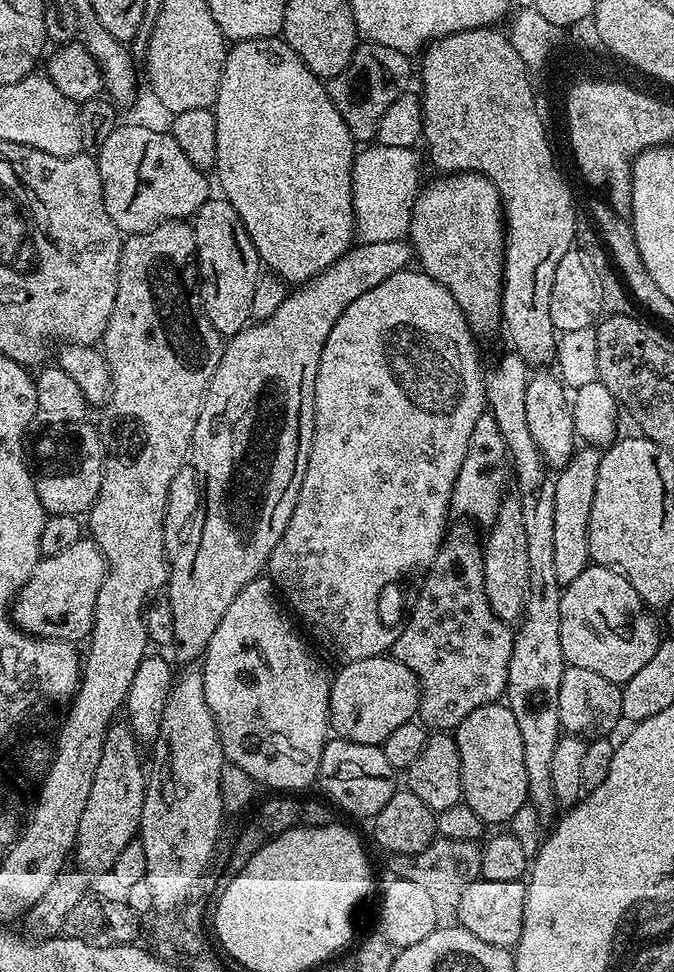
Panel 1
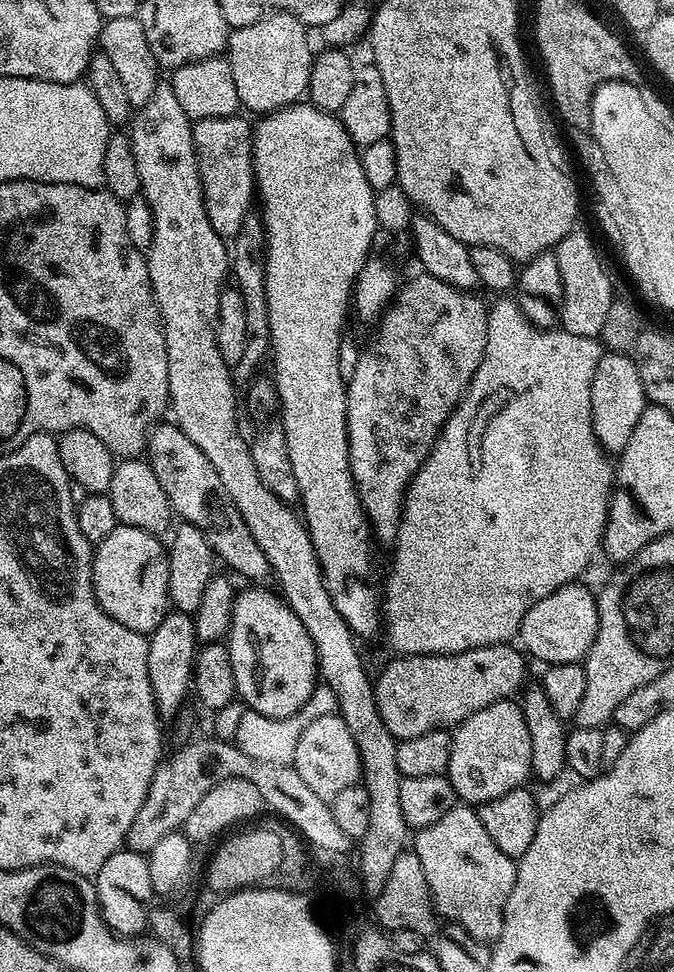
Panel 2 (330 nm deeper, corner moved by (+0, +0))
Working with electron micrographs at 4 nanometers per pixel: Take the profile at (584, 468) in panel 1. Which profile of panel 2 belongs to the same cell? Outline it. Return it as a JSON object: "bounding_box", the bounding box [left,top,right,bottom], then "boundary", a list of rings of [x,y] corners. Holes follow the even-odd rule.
{"bounding_box":[590,351,646,454],"boundary":[[[605,351],[598,366],[594,366],[594,382],[590,382],[592,425],[596,440],[605,452],[619,454],[626,450],[626,442],[630,442],[630,434],[634,434],[634,426],[638,418],[642,418],[645,406],[646,397],[642,378],[638,378],[638,366],[622,354]]]}

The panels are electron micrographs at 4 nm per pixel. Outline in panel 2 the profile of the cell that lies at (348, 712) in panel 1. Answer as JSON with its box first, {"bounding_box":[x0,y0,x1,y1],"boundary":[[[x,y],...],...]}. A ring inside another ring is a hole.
{"bounding_box":[374,643,526,741],"boundary":[[[511,643],[491,644],[458,654],[400,656],[392,659],[396,660],[390,661],[381,670],[380,677],[378,675],[375,677],[374,687],[378,702],[378,714],[382,714],[382,722],[386,722],[386,730],[390,730],[390,734],[396,737],[397,741],[418,738],[418,734],[426,734],[435,728],[455,729],[457,724],[470,718],[470,714],[499,700],[513,699],[526,684],[524,681],[525,653]]]}

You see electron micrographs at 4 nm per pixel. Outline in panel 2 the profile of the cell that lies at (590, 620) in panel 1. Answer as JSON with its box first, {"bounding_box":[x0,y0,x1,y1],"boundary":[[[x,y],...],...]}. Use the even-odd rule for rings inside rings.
{"bounding_box":[518,582,598,665],"boundary":[[[573,582],[554,590],[554,594],[546,594],[530,610],[526,610],[526,618],[522,618],[518,633],[518,644],[529,657],[541,660],[541,665],[549,664],[574,664],[583,661],[588,655],[590,646],[598,634],[598,610],[596,609],[596,596],[588,588],[583,588],[583,583]]]}

